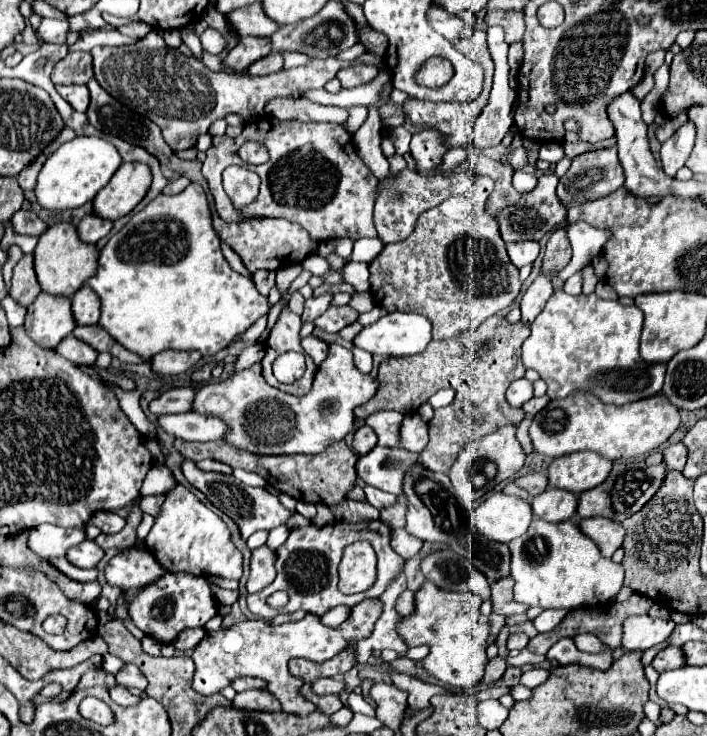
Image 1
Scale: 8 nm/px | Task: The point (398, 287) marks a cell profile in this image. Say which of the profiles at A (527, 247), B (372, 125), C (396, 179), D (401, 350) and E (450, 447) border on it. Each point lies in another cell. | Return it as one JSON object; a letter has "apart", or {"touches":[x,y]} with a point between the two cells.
{"A":{"touches":[509,258]},"B":"apart","C":{"touches":[427,210]},"D":{"touches":[420,314]},"E":{"touches":[462,332]}}

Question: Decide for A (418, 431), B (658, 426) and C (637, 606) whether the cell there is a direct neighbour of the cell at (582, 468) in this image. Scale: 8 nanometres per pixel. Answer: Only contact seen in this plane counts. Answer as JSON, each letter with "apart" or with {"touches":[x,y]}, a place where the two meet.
{"A":"apart","B":{"touches":[586,450]},"C":"apart"}

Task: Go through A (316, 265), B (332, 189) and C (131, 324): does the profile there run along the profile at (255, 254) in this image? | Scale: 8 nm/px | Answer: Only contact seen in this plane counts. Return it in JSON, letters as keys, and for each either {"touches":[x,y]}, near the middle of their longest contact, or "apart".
{"A":{"touches":[308,256]},"B":{"touches":[292,222]},"C":{"touches":[216,232]}}

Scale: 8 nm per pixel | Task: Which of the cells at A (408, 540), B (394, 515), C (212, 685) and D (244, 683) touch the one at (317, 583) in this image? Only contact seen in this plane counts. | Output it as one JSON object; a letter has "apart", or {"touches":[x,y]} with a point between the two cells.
{"A":{"touches":[393,548]},"B":{"touches":[384,523]},"C":{"touches":[364,599]},"D":"apart"}

